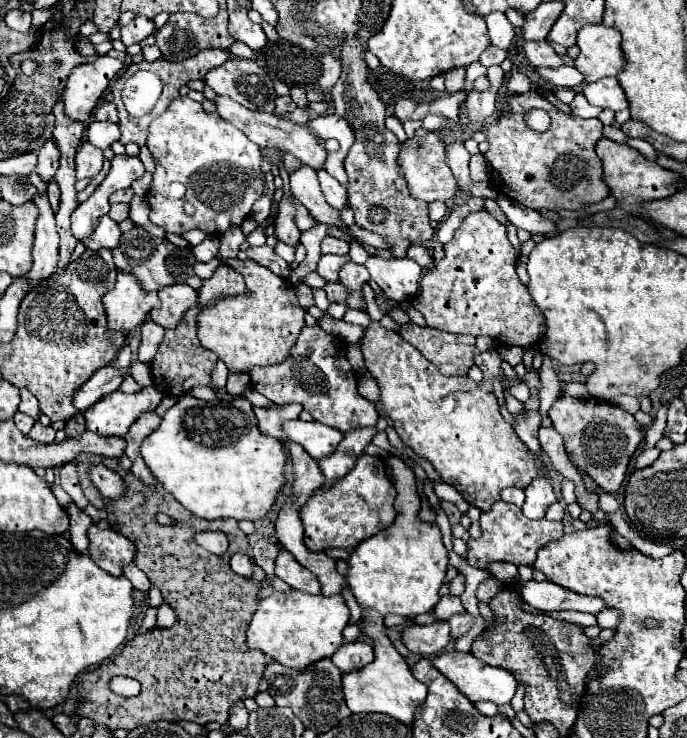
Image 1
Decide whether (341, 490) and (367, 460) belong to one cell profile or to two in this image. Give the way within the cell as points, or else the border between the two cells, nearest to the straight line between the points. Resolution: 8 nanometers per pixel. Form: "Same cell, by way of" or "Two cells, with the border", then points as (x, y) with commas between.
Same cell, by way of (352, 480)

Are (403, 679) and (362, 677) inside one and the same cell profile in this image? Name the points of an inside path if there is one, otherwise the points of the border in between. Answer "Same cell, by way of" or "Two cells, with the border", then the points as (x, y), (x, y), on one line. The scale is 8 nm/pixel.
Same cell, by way of (383, 676)

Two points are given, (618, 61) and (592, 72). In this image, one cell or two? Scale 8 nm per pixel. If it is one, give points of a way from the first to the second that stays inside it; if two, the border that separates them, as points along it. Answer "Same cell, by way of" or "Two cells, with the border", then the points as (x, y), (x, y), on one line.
Same cell, by way of (605, 63)

